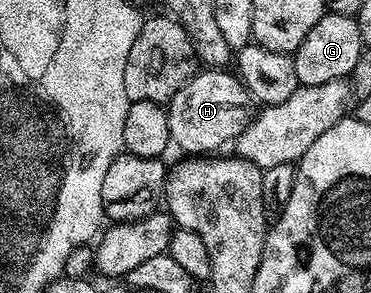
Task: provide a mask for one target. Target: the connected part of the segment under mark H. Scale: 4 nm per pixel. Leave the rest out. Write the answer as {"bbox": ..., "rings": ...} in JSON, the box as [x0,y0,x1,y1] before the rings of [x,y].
{"bbox":[168,71,252,155],"rings":[[[202,71],[206,73],[195,72],[190,78],[186,85],[182,89],[176,91],[174,97],[168,102],[168,127],[170,128],[170,140],[175,146],[179,145],[186,153],[208,153],[204,155],[210,155],[213,149],[218,149],[221,145],[229,146],[233,142],[235,137],[241,135],[246,130],[246,126],[250,124],[252,120],[252,98],[249,93],[246,92],[246,88],[242,85],[241,81],[238,80],[237,76],[230,71]]]}

